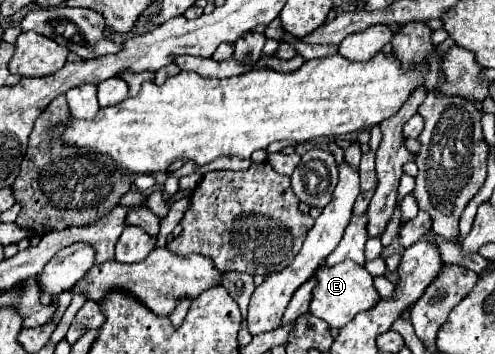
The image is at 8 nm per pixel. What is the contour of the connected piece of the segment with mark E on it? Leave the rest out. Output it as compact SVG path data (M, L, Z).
M340 262L336 266L320 266L314 274L316 286L312 290L310 312L324 320L330 328L342 328L348 324L358 312L376 306L380 294L372 286L372 276L366 272L364 266L356 266L356 262Z

